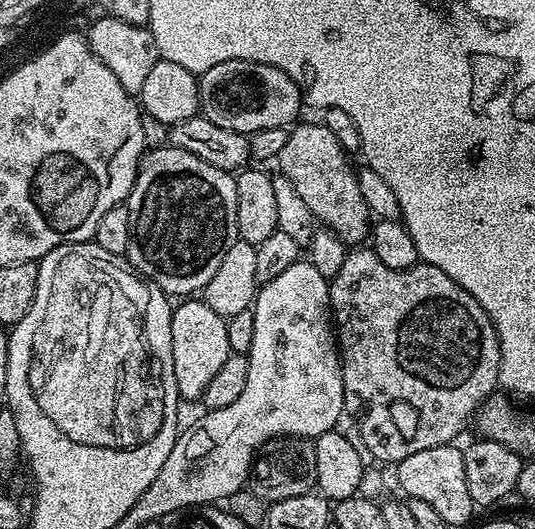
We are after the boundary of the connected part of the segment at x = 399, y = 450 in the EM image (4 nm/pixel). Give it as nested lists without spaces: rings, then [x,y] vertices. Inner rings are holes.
[[[362,245],[357,249],[347,250],[344,263],[334,278],[329,280],[330,284],[330,309],[332,312],[332,323],[336,328],[336,342],[342,360],[342,384],[344,385],[345,410],[348,415],[358,422],[358,431],[362,434],[361,446],[365,454],[382,463],[396,465],[404,461],[404,457],[412,457],[412,453],[421,453],[424,449],[436,449],[445,443],[453,444],[454,439],[466,427],[466,422],[475,418],[476,412],[491,395],[495,394],[499,386],[498,374],[500,373],[500,341],[488,313],[448,273],[436,269],[430,263],[417,262],[408,269],[390,269],[376,257],[376,253],[369,246]]]

